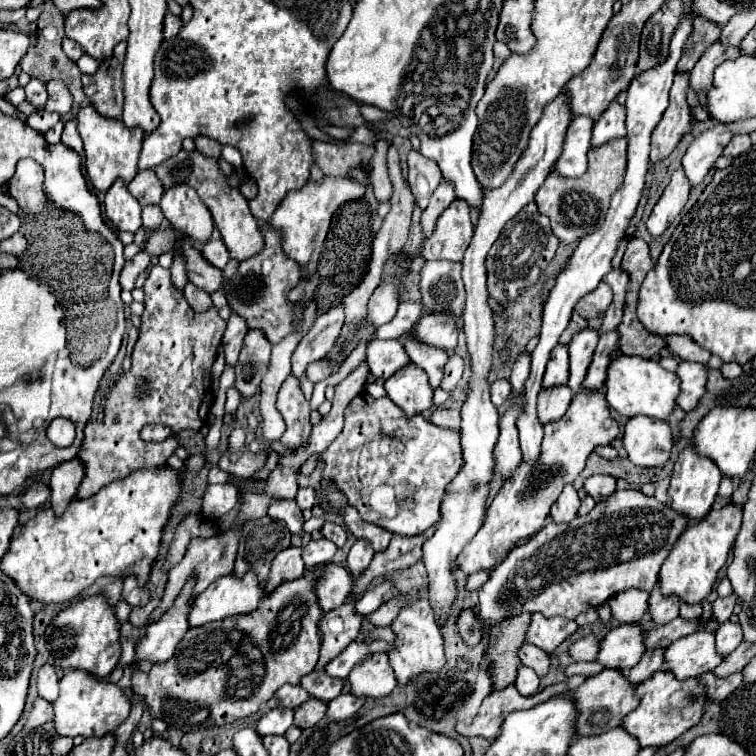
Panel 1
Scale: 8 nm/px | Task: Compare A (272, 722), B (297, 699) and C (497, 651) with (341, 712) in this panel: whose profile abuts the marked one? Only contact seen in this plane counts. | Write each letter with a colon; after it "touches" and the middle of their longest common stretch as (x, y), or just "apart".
A: apart
B: apart
C: apart

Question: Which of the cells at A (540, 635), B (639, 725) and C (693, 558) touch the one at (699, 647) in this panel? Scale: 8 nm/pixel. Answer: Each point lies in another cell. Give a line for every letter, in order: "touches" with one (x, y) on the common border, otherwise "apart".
A: apart
B: touches (678, 677)
C: apart

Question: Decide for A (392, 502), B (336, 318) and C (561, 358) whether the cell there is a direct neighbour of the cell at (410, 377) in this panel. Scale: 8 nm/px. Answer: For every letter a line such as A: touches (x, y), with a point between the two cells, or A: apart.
A: touches (401, 409)
B: apart
C: apart

